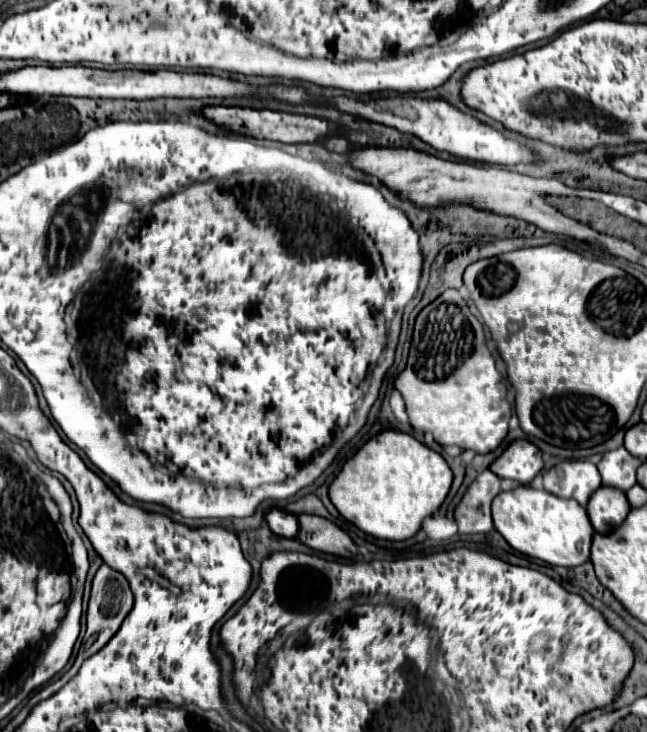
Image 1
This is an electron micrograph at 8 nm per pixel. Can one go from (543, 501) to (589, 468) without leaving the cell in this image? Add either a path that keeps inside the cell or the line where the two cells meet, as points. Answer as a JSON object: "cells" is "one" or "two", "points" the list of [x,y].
{"cells":"two","points":[[543,488],[546,491],[549,491],[550,493],[556,495],[556,497],[561,497],[562,499],[575,499],[582,507],[586,508]]}

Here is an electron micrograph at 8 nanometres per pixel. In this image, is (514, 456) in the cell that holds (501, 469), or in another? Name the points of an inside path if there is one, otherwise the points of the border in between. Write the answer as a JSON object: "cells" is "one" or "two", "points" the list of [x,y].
{"cells":"one","points":[[510,467]]}

